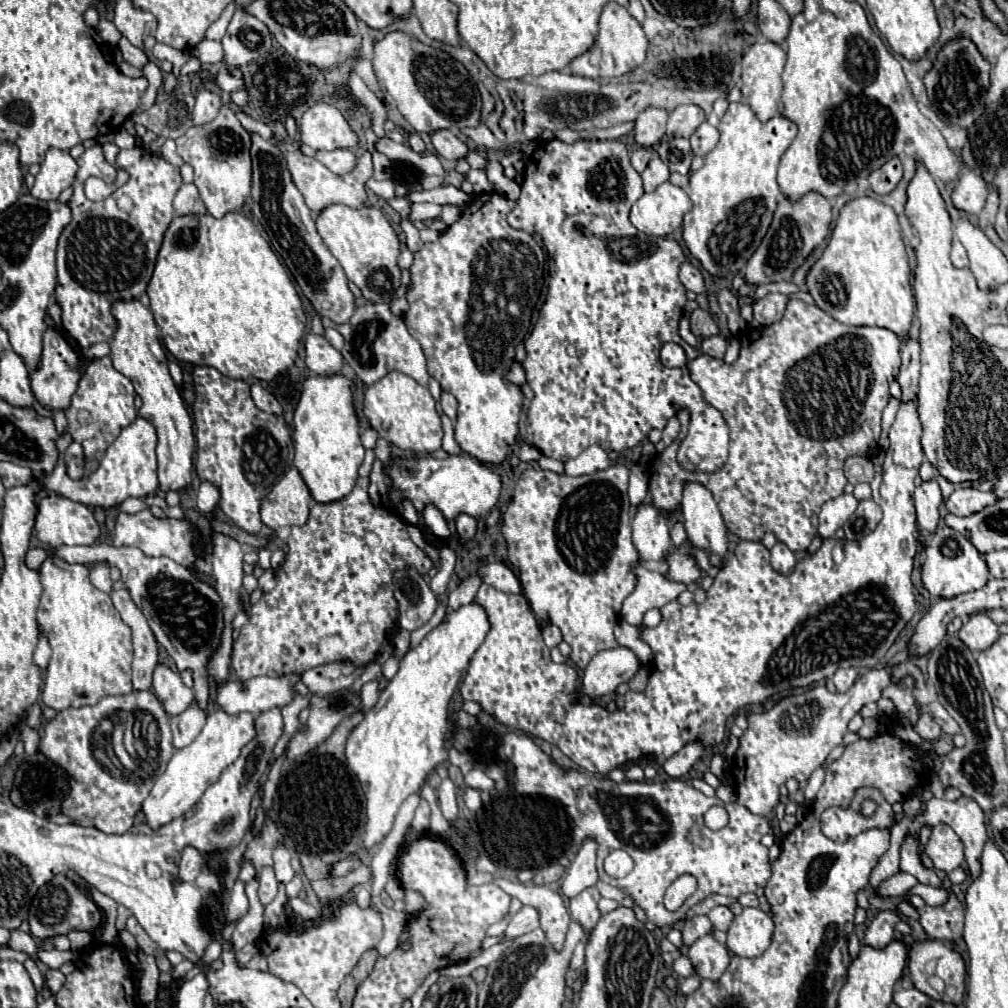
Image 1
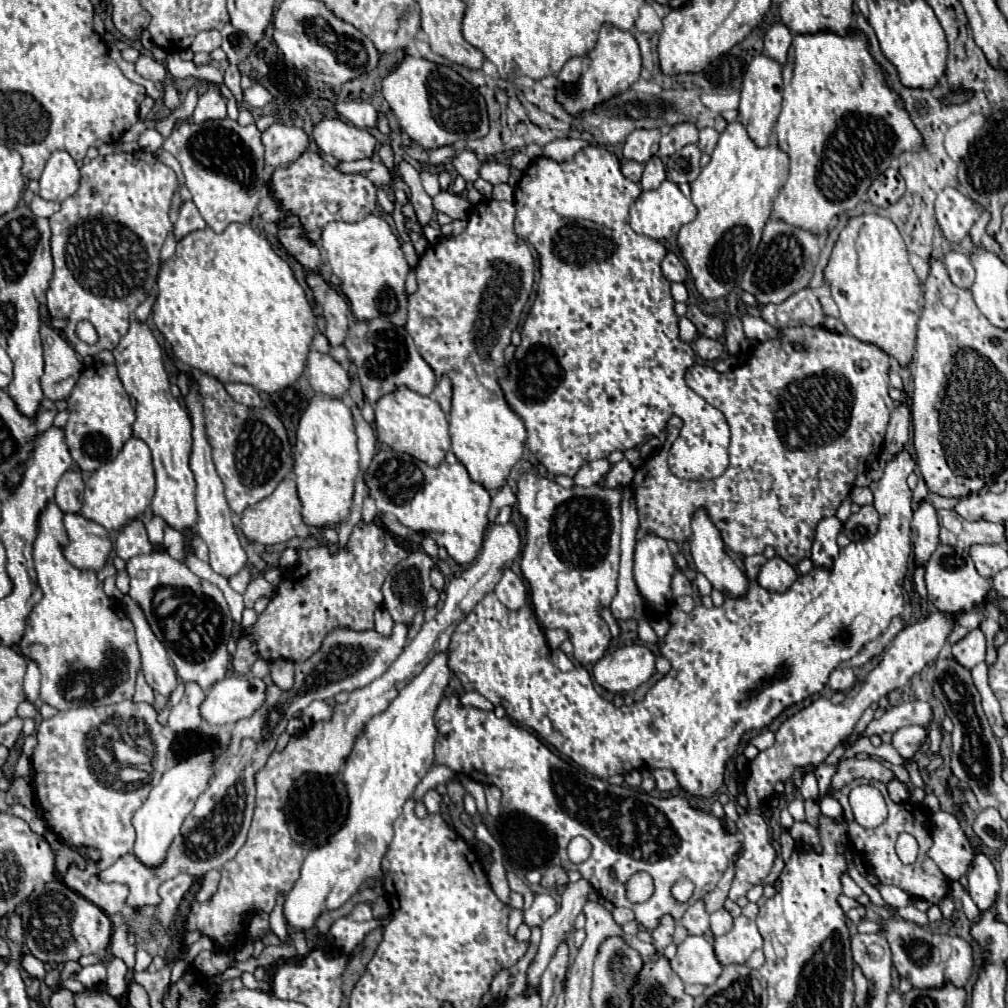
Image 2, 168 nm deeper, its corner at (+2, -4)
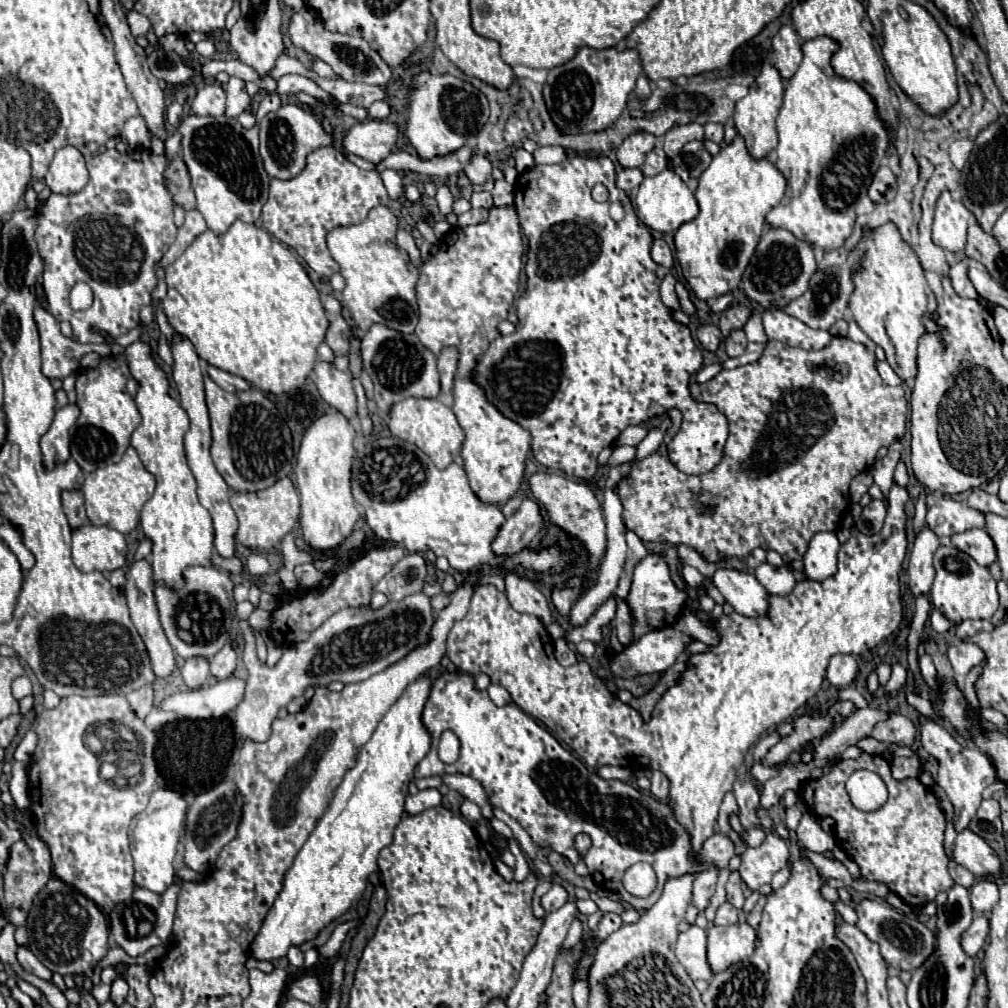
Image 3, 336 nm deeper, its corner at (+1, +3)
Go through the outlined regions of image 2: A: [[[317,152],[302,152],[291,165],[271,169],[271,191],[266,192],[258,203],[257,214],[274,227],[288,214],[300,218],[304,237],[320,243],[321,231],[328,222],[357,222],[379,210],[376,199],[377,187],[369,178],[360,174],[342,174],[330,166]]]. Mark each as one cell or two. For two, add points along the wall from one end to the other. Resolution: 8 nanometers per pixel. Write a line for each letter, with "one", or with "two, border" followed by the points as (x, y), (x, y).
A: one

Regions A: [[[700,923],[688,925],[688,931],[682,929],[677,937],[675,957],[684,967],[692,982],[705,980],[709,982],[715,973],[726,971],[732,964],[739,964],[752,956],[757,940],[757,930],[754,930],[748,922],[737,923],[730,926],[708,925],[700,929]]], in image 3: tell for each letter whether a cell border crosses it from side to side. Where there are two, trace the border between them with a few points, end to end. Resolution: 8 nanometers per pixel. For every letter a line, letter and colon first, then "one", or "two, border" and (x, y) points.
A: two, border (706, 927), (706, 960), (709, 968), (714, 973)

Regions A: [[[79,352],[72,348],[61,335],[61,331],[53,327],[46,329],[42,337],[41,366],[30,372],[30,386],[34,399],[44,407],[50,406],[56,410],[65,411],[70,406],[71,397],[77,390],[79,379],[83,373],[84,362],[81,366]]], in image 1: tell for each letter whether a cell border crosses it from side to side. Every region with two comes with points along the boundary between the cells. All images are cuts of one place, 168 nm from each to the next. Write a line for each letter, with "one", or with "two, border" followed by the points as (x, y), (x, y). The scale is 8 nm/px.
A: one

